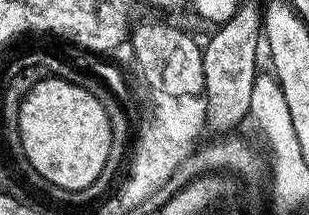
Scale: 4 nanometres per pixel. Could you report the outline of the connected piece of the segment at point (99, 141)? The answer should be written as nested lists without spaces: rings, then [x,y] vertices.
[[[55,77],[42,78],[22,99],[19,133],[36,172],[66,190],[92,185],[100,177],[104,161],[108,161],[108,149],[112,149],[110,118],[97,94],[78,83]]]

